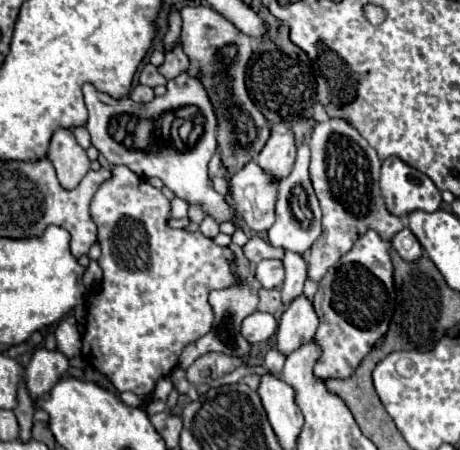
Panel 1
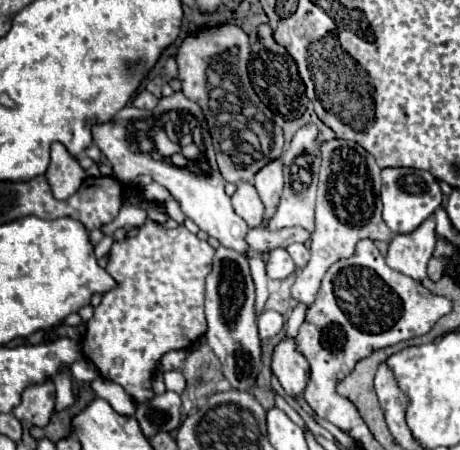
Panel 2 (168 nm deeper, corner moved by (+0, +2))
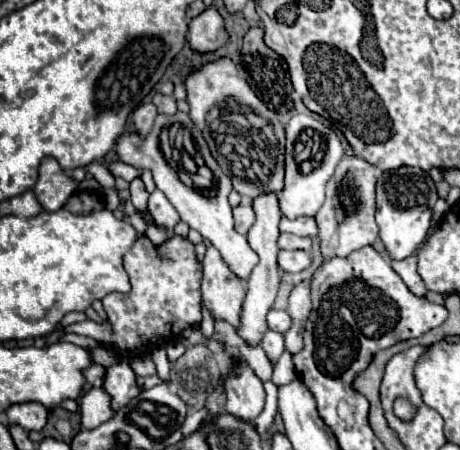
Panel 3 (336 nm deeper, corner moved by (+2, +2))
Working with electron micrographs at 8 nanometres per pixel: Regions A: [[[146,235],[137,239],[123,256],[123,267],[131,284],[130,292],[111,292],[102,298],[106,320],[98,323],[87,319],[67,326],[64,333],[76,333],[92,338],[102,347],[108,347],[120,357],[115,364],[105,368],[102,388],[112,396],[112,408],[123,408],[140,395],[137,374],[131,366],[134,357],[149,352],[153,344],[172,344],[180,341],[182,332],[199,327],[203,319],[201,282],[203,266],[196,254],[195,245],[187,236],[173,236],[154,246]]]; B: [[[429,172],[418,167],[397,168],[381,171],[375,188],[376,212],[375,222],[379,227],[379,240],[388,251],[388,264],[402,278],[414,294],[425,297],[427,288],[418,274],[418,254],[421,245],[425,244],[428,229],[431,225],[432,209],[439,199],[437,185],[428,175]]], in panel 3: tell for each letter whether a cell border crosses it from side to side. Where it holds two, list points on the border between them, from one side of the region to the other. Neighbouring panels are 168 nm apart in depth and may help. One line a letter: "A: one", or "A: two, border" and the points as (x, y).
A: one
B: two, border (416, 253), (414, 252), (401, 259), (389, 259)

